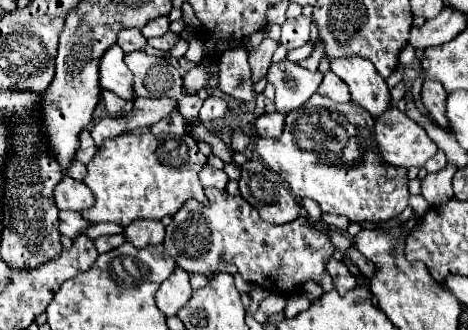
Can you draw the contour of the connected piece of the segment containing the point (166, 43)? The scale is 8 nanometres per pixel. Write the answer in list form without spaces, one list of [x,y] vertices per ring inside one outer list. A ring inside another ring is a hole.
[[[166,31],[166,35],[160,35],[160,37],[152,37],[152,39],[148,39],[148,45],[154,47],[154,49],[168,51],[176,41],[178,41],[178,35],[172,33],[172,31]]]

